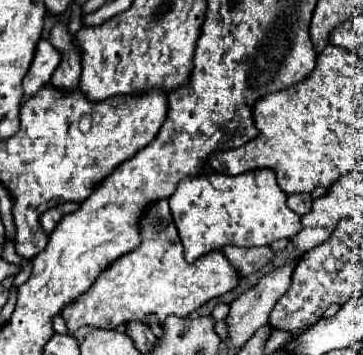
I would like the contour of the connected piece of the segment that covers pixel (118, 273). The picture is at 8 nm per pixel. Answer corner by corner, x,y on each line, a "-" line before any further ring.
167,200
153,204
141,218
141,246
103,270
89,292
79,296
63,310
63,320
71,334
81,326
91,328
117,328
127,322
145,322
147,316
157,316
159,324
165,324
167,316
185,318
203,306
207,300
217,298
239,284
239,274
225,258
221,250
211,252
195,264
187,264
183,258
183,246
175,230

